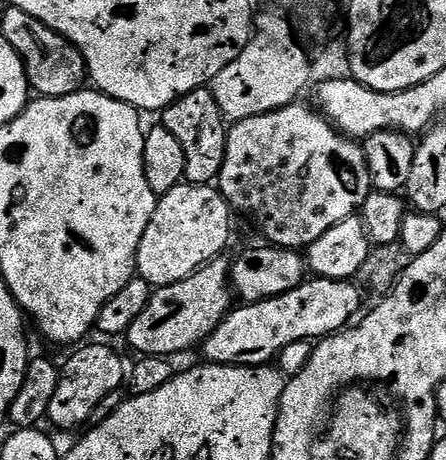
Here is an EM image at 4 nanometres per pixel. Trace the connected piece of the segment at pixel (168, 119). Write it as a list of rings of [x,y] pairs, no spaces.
[[[209,88],[194,90],[181,96],[162,111],[161,124],[173,136],[185,151],[184,179],[193,186],[210,186],[218,179],[221,164],[225,160],[225,144],[229,124],[223,119],[221,108],[217,108],[217,100]]]

